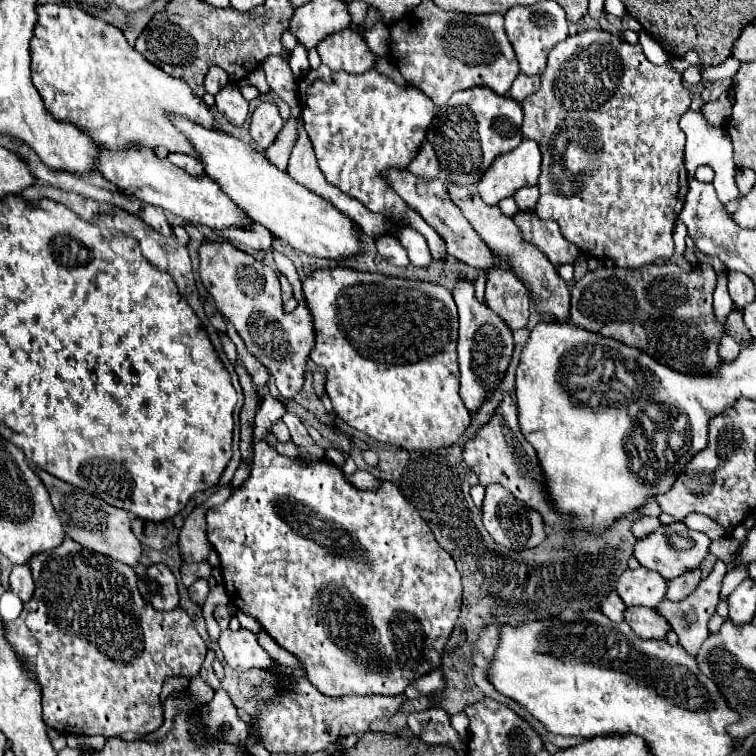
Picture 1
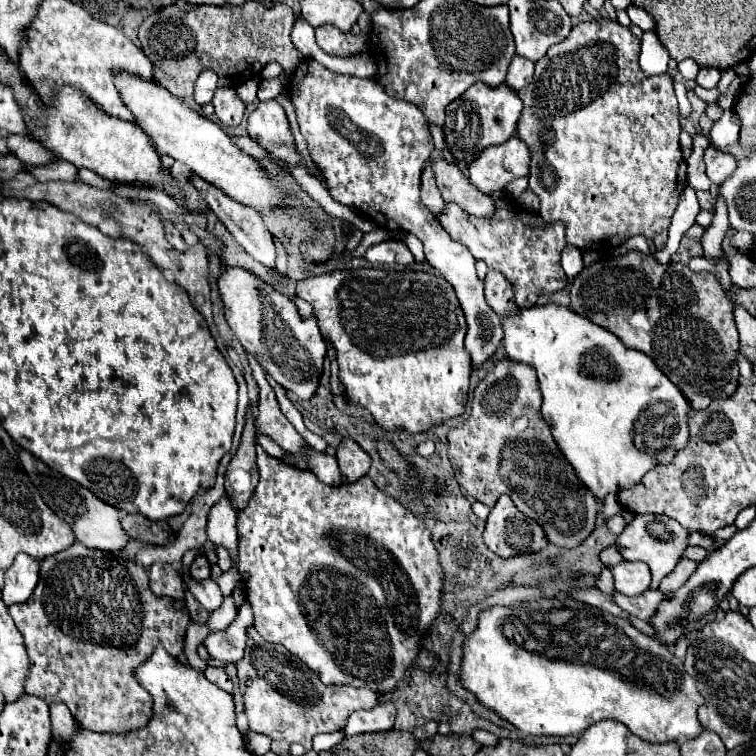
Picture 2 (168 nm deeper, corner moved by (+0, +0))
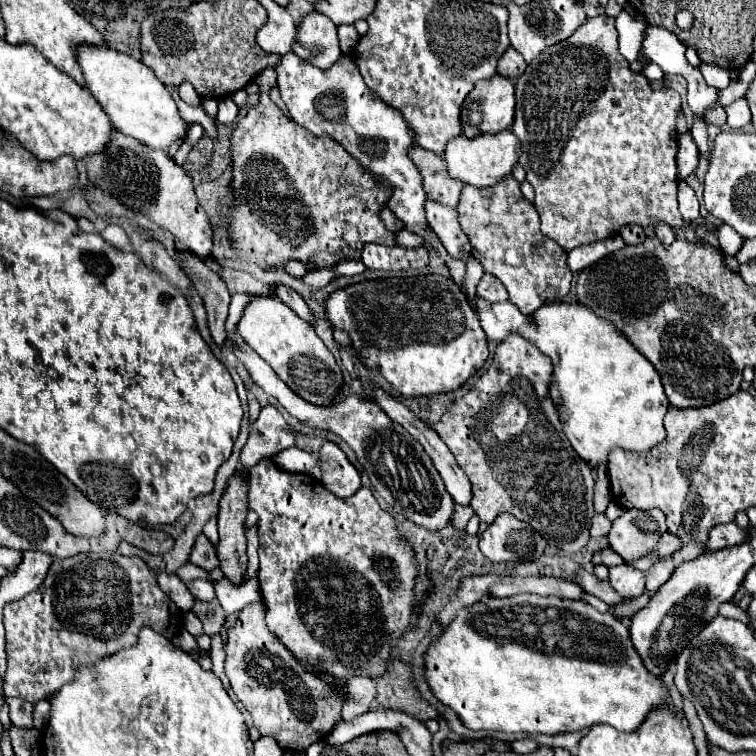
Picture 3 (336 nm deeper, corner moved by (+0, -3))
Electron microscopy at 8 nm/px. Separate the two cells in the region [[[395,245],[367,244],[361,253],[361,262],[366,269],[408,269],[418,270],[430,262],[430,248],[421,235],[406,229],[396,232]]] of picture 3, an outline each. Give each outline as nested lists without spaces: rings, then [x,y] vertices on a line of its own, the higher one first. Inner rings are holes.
[[[402,229],[396,232],[395,235],[396,244],[401,247],[413,248],[424,246],[425,239],[421,237],[421,235],[417,235],[416,233],[411,233],[411,231],[407,231],[406,229]]]
[[[367,244],[361,253],[361,262],[366,269],[408,269],[418,270],[427,266],[430,262],[430,248],[427,245],[413,248],[400,245]]]

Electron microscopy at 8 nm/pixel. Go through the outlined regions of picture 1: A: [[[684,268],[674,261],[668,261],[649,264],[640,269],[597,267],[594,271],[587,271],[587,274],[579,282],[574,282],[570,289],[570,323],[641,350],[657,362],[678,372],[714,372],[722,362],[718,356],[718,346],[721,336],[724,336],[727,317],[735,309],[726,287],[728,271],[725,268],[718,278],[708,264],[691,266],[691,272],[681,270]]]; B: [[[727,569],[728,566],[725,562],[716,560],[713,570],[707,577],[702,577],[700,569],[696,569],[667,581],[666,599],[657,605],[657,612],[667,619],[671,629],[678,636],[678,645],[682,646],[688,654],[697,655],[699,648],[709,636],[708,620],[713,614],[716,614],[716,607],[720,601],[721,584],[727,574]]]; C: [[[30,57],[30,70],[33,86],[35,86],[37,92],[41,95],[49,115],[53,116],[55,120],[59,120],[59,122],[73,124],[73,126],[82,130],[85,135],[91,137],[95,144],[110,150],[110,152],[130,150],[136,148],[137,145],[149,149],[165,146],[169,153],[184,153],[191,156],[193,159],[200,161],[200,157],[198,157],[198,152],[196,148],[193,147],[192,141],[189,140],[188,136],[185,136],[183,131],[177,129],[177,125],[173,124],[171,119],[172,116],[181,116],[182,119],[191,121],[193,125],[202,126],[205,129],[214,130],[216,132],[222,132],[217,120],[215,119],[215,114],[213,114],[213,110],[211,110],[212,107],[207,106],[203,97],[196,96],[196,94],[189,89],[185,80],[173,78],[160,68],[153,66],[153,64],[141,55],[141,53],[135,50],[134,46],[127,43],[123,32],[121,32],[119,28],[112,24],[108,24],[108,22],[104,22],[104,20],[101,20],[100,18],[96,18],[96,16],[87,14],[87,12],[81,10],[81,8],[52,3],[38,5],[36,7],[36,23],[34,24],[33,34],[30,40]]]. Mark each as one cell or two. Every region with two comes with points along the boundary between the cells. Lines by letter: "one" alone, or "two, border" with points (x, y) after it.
A: two, border (718, 278), (713, 291), (712, 309), (714, 317), (723, 327)
B: two, border (702, 577), (696, 588), (684, 599), (676, 602), (666, 599)
C: one

